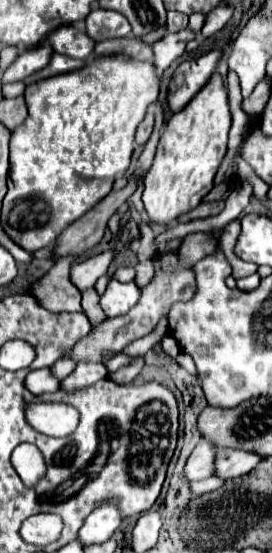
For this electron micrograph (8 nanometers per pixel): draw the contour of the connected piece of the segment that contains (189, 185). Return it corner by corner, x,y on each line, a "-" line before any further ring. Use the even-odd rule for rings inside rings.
215,73
183,111
173,113
161,135
155,161
145,177
143,189
143,205
153,225
169,227
179,219
179,215
195,209
211,191
217,169
227,153
229,125
231,113
227,89
221,75

